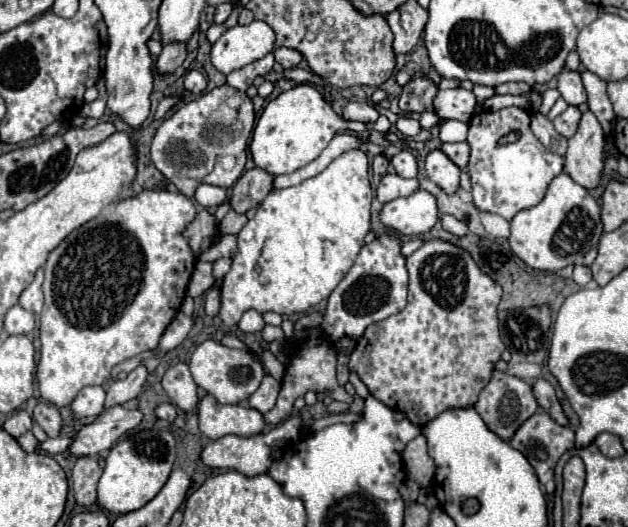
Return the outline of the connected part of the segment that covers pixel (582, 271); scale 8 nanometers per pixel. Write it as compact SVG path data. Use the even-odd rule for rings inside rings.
M575 266L575 270L573 270L573 280L575 280L581 288L585 288L585 286L591 282L591 270L589 270L587 266Z

